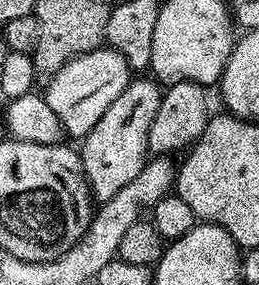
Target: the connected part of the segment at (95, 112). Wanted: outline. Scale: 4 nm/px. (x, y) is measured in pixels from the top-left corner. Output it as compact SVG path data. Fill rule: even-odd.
M109 46L92 50L88 54L80 54L65 64L56 75L49 77L50 84L44 89L48 106L52 106L56 118L60 118L62 131L67 137L86 137L100 122L104 110L120 98L120 94L132 79L132 70L126 65L125 60Z

